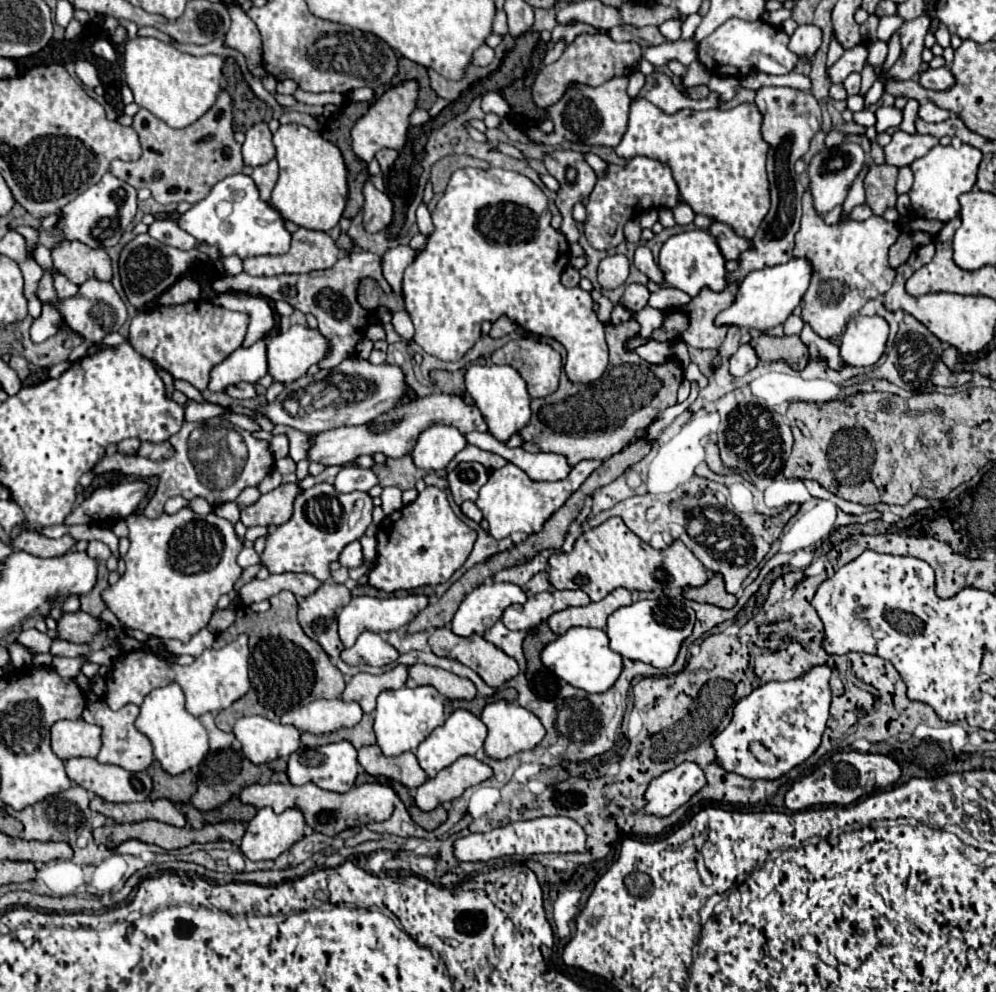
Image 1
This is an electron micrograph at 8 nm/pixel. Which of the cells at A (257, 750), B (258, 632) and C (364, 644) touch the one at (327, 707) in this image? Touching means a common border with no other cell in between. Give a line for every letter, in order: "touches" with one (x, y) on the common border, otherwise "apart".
A: touches (291, 725)
B: touches (307, 703)
C: apart

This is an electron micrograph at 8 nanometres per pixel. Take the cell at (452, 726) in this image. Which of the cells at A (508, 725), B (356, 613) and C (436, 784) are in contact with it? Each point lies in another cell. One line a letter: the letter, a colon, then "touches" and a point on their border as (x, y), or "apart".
A: touches (486, 730)
B: apart
C: touches (451, 763)

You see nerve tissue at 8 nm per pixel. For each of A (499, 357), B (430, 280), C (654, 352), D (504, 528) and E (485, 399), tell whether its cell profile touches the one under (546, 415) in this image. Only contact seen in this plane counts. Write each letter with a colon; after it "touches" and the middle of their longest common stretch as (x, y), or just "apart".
A: touches (550, 393)
B: touches (584, 383)
C: touches (655, 364)
D: touches (586, 459)
E: touches (530, 416)

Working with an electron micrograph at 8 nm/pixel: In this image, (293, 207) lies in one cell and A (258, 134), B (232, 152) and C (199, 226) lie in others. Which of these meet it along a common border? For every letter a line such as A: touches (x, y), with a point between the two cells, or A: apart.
A: touches (274, 146)
B: apart
C: touches (276, 210)

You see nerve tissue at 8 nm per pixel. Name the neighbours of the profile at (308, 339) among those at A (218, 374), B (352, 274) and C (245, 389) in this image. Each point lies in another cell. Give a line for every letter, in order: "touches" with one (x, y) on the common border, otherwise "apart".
A: touches (266, 355)
B: touches (329, 341)
C: apart

